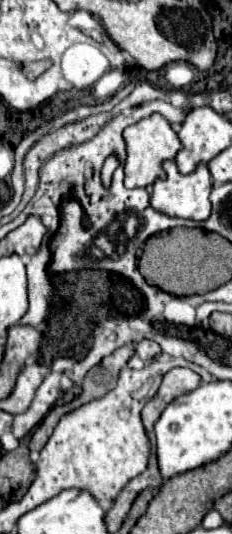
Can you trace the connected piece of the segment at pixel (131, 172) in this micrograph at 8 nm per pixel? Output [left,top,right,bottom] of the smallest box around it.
[123,114,183,188]

